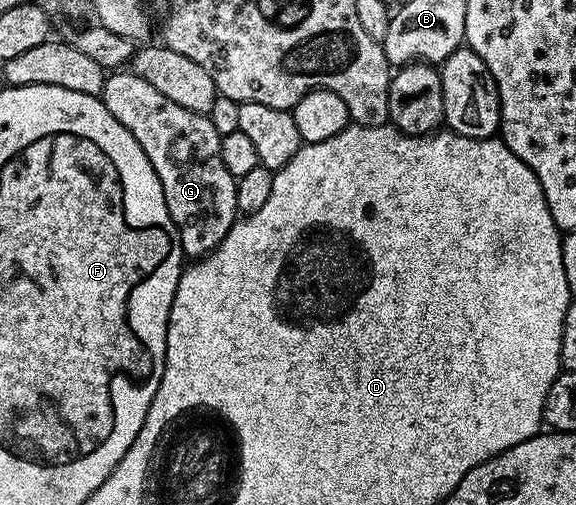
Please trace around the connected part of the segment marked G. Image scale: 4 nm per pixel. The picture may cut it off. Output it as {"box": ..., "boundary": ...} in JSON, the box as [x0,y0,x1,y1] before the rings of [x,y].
{"box":[100,71,239,259],"boundary":[[[129,71],[111,72],[100,100],[118,122],[128,127],[144,155],[148,155],[160,179],[164,203],[168,203],[168,215],[172,215],[183,254],[201,259],[211,253],[239,216],[236,178],[220,159],[222,138],[213,120],[207,114],[186,110],[172,99],[164,99],[156,87],[148,87],[144,79]]]}

